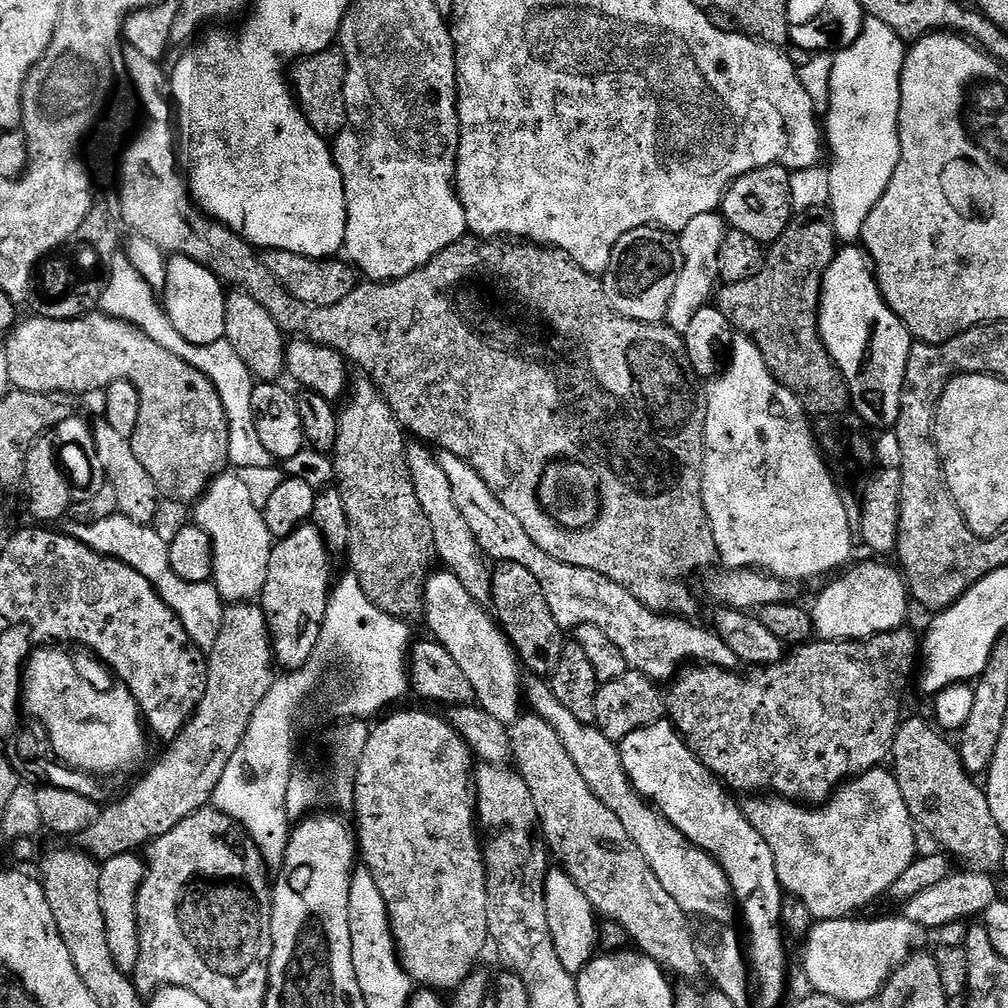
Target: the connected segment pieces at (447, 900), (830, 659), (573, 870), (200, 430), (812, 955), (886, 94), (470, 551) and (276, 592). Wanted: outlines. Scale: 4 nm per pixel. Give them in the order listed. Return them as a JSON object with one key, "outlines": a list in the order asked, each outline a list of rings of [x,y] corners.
{"outlines":[[[[396,712],[385,715],[384,720],[377,728],[373,727],[368,733],[368,741],[366,746],[359,754],[356,772],[354,771],[354,809],[356,808],[356,820],[354,819],[354,831],[356,833],[356,839],[358,841],[358,856],[362,861],[363,867],[370,870],[370,874],[374,878],[374,882],[378,886],[378,890],[382,894],[382,898],[386,902],[388,907],[388,917],[392,923],[392,936],[396,939],[396,950],[400,953],[400,964],[406,970],[406,974],[417,984],[423,986],[428,990],[455,990],[461,982],[468,977],[472,972],[477,971],[478,965],[476,964],[480,960],[480,955],[484,952],[484,947],[489,947],[490,937],[488,934],[488,867],[484,864],[484,849],[482,847],[481,837],[478,835],[478,821],[476,819],[476,794],[474,791],[474,757],[472,755],[472,749],[469,748],[466,741],[460,737],[460,735],[452,729],[451,724],[443,715],[435,716],[432,712]]],[[[911,627],[896,628],[892,632],[883,632],[871,636],[869,640],[822,640],[793,647],[783,660],[776,664],[757,667],[743,680],[739,671],[711,666],[692,666],[681,671],[675,677],[673,686],[666,692],[666,716],[679,732],[680,737],[687,742],[688,748],[698,759],[708,767],[708,771],[723,782],[733,793],[744,794],[775,794],[777,797],[803,802],[808,806],[819,806],[831,797],[837,788],[845,782],[869,772],[872,768],[879,768],[892,754],[896,732],[902,723],[900,711],[904,708],[904,691],[912,680],[912,671],[918,668],[918,657],[922,652],[922,644],[911,632]]],[[[533,712],[520,715],[510,726],[512,734],[512,760],[515,769],[531,790],[535,810],[540,820],[542,839],[548,846],[549,853],[560,859],[559,867],[568,873],[570,878],[590,898],[593,908],[601,917],[620,924],[629,941],[645,956],[659,962],[665,970],[677,972],[680,976],[701,975],[700,955],[696,949],[696,932],[693,921],[688,913],[666,894],[662,882],[658,882],[658,874],[646,862],[642,850],[630,838],[626,826],[621,819],[604,802],[597,798],[594,790],[590,790],[589,783],[583,778],[578,766],[574,765],[574,758],[570,758],[557,731],[541,716]]],[[[33,314],[29,320],[23,320],[21,319],[7,333],[6,339],[8,341],[3,341],[2,344],[6,354],[7,365],[9,366],[9,382],[11,387],[17,392],[63,392],[65,394],[77,394],[76,392],[97,391],[96,393],[99,393],[119,380],[130,382],[130,386],[134,386],[138,390],[138,402],[140,403],[138,406],[138,426],[134,430],[131,439],[132,445],[134,446],[134,454],[138,454],[138,462],[142,462],[142,466],[146,466],[146,474],[150,474],[150,478],[154,478],[154,486],[161,497],[167,498],[169,496],[172,500],[189,500],[189,502],[195,502],[203,496],[204,489],[229,467],[228,424],[224,416],[223,404],[219,400],[219,394],[216,392],[215,387],[198,370],[190,367],[190,365],[187,365],[180,358],[176,358],[169,351],[158,346],[157,343],[152,342],[146,334],[140,332],[134,325],[128,324],[126,321],[116,320],[114,317],[103,314],[89,314],[80,317],[79,320],[55,320],[54,318],[46,318],[39,314]]],[[[903,916],[886,920],[856,920],[860,918],[845,918],[842,920],[822,920],[813,923],[808,931],[804,948],[804,976],[812,983],[811,991],[821,996],[833,996],[850,1006],[864,1004],[867,1000],[875,1001],[884,983],[888,981],[895,969],[908,960],[916,949],[923,944],[925,929],[920,924],[910,922]]],[[[865,19],[857,38],[832,56],[834,70],[830,74],[830,92],[826,111],[826,144],[832,147],[832,156],[836,161],[828,172],[830,178],[830,198],[828,204],[832,213],[830,219],[836,231],[837,241],[852,246],[861,239],[867,215],[882,198],[889,186],[900,157],[900,131],[898,130],[898,110],[900,109],[900,75],[904,65],[905,41],[900,39],[890,26],[881,20]]],[[[416,447],[420,448],[407,449],[408,469],[412,475],[414,490],[418,494],[418,502],[422,506],[422,514],[426,514],[430,530],[434,530],[434,546],[439,563],[452,572],[458,582],[466,586],[466,590],[470,590],[470,598],[474,598],[481,606],[487,605],[492,599],[492,568],[489,561],[481,549],[480,541],[470,530],[466,518],[462,518],[462,510],[458,510],[456,505],[452,483],[446,478],[437,457],[431,456],[427,447]]],[[[311,522],[304,524],[294,534],[284,540],[276,540],[270,554],[270,566],[266,570],[266,586],[259,598],[259,605],[268,617],[268,630],[272,634],[272,650],[274,659],[281,669],[295,670],[304,665],[318,646],[318,638],[322,634],[324,611],[328,609],[328,598],[332,591],[333,553],[329,551],[322,534]]]]}

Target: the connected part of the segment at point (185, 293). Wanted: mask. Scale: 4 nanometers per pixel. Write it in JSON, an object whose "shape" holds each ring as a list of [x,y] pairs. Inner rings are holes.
{"shape":[[[172,256],[167,261],[162,280],[168,283],[162,300],[166,305],[167,316],[174,324],[174,330],[178,330],[187,342],[194,344],[208,344],[224,339],[225,297],[212,296],[212,287],[217,287],[218,284],[213,272],[185,256]]]}

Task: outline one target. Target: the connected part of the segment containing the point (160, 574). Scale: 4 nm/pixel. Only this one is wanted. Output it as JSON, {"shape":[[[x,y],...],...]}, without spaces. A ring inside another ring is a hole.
{"shape":[[[122,515],[102,518],[102,522],[93,524],[72,524],[70,534],[75,540],[81,540],[90,550],[103,556],[113,556],[126,566],[138,570],[142,578],[149,580],[154,590],[170,610],[182,622],[186,634],[190,634],[193,644],[201,650],[210,650],[214,642],[218,642],[218,634],[222,630],[222,618],[226,602],[218,594],[215,583],[199,584],[186,582],[174,574],[174,566],[170,566],[170,550],[168,540],[155,532],[155,527],[138,524]]]}

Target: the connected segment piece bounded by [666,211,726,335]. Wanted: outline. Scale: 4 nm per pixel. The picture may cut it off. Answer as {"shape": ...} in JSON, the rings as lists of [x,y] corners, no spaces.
{"shape":[[[719,211],[698,214],[690,218],[690,223],[679,233],[680,241],[680,272],[675,280],[674,292],[667,310],[667,325],[680,335],[689,328],[690,321],[698,310],[704,308],[714,292],[715,266],[718,250],[724,241],[726,225]]]}

